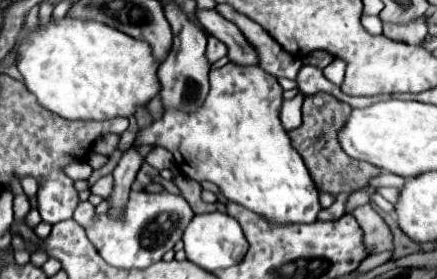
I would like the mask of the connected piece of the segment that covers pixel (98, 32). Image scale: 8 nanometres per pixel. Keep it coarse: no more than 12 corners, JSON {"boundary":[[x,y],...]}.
{"boundary":[[53,19],[17,69],[63,119],[133,117],[159,95],[153,49]]}

